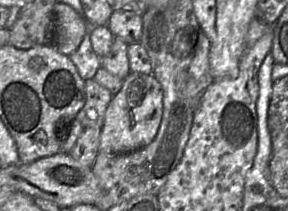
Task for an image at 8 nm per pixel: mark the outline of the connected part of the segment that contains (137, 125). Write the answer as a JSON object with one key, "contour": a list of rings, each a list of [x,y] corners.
{"contour":[[[130,72],[105,112],[99,151],[128,153],[150,144],[159,129],[163,114],[163,91],[153,74]]]}

